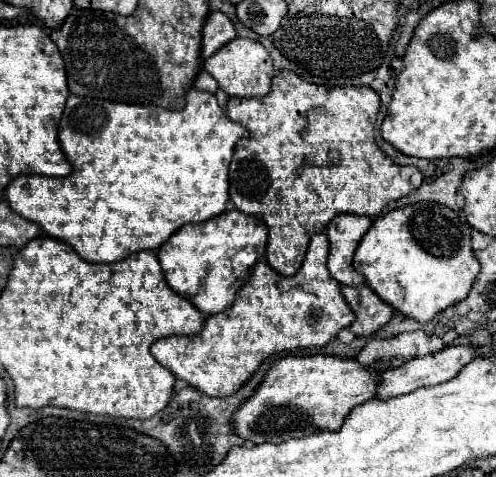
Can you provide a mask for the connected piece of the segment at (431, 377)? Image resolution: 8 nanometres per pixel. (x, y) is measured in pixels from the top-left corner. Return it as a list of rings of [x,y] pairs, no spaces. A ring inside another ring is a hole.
[[[446,346],[434,354],[426,354],[426,356],[418,356],[398,368],[390,368],[382,372],[382,382],[378,384],[378,394],[376,398],[392,398],[392,396],[400,396],[400,394],[408,394],[416,388],[422,386],[434,386],[446,380],[452,380],[468,362],[472,362],[474,358],[478,358],[478,352],[474,346]]]

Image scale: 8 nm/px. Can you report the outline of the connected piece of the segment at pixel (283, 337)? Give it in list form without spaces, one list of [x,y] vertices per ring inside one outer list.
[[[314,234],[310,240],[308,254],[302,262],[302,268],[294,276],[280,276],[264,260],[258,262],[250,280],[238,292],[232,308],[228,308],[216,316],[208,316],[206,326],[202,328],[200,334],[168,336],[168,338],[154,342],[150,348],[152,356],[164,368],[168,368],[176,378],[186,380],[188,384],[196,386],[200,392],[204,392],[208,396],[230,396],[232,392],[240,390],[240,386],[244,382],[248,382],[252,378],[252,374],[258,370],[258,366],[272,354],[282,352],[282,350],[294,350],[298,346],[300,348],[310,348],[310,346],[320,348],[320,346],[328,344],[332,338],[338,336],[338,332],[342,328],[348,328],[356,320],[356,314],[350,310],[350,306],[346,304],[346,300],[340,292],[340,284],[330,276],[330,272],[326,268],[328,248],[330,248],[330,244],[328,244],[326,234]]]

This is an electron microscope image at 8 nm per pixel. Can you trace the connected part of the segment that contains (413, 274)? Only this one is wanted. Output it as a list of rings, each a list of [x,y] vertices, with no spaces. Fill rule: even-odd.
[[[416,202],[396,208],[372,222],[354,254],[354,270],[360,272],[366,278],[366,284],[370,284],[376,294],[384,298],[396,312],[424,324],[430,322],[438,312],[462,302],[468,296],[472,282],[480,272],[480,264],[470,244],[470,226],[462,222],[454,210],[436,202]]]

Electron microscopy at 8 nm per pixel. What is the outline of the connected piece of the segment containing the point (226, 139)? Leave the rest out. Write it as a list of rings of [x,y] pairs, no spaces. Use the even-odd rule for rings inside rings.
[[[194,88],[188,90],[186,108],[180,112],[72,94],[66,102],[58,136],[72,164],[72,174],[66,178],[18,176],[6,188],[6,200],[14,212],[36,222],[44,234],[70,244],[86,262],[118,262],[136,250],[158,250],[184,224],[202,224],[222,214],[230,200],[228,166],[234,146],[246,136],[248,130],[226,116],[214,94]]]

